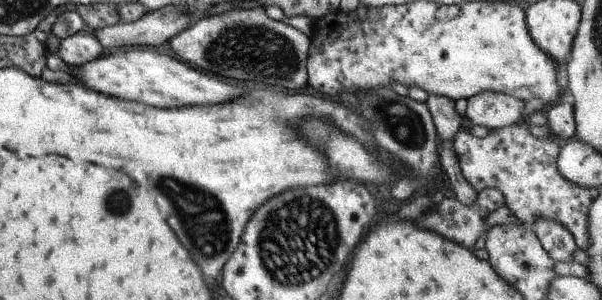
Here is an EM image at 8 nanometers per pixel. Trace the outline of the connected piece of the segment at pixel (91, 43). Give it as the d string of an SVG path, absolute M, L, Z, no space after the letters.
M82 29L60 40L56 55L68 67L74 67L99 58L100 53L102 53L102 46L93 32Z

